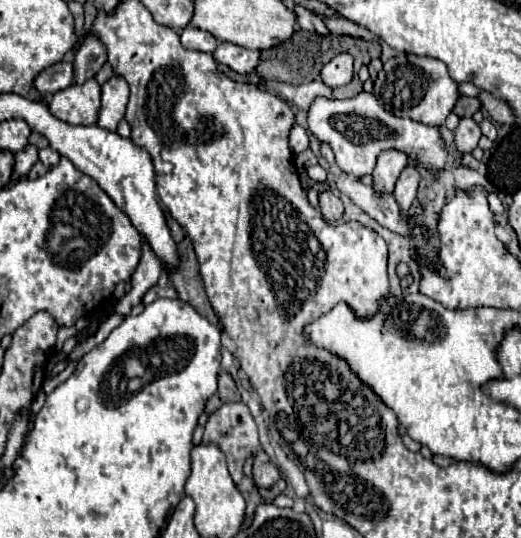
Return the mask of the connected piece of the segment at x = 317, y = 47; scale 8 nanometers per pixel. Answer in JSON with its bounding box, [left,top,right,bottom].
[258,30,370,98]

